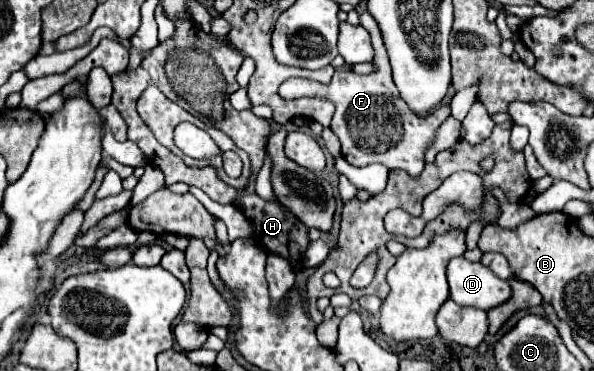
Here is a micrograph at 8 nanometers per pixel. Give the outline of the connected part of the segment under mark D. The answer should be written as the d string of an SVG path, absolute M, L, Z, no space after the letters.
M464 256L448 264L450 298L462 306L492 310L512 296L508 282L500 280L482 262L470 262Z

